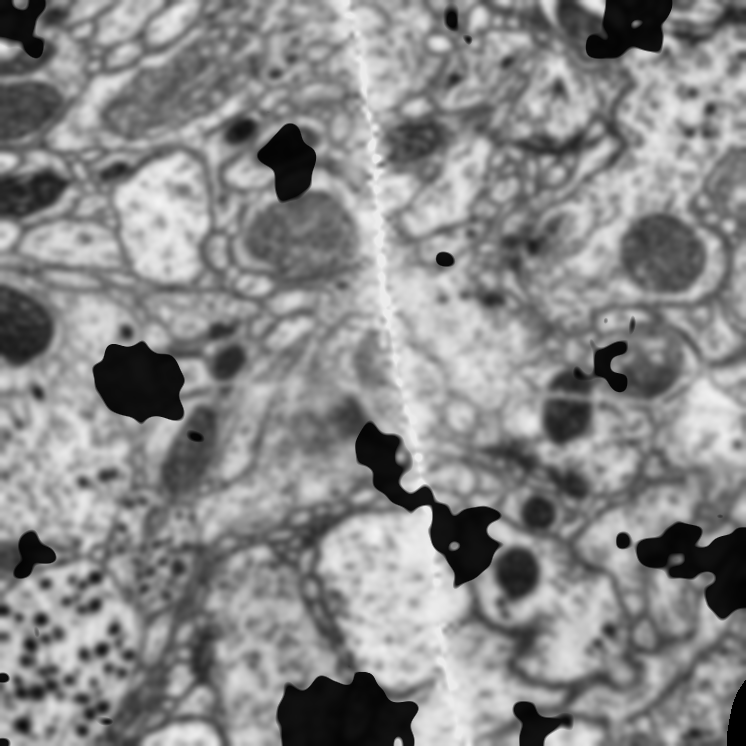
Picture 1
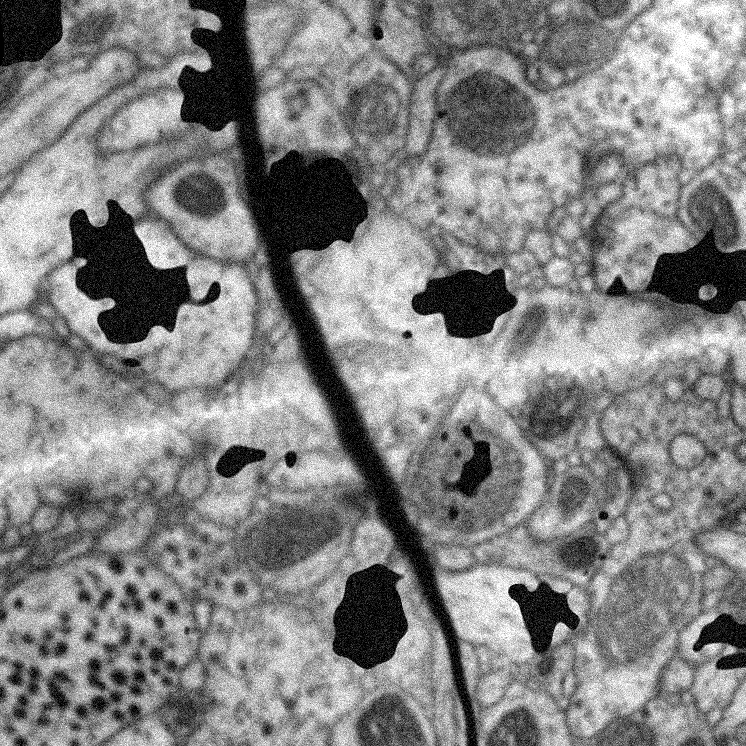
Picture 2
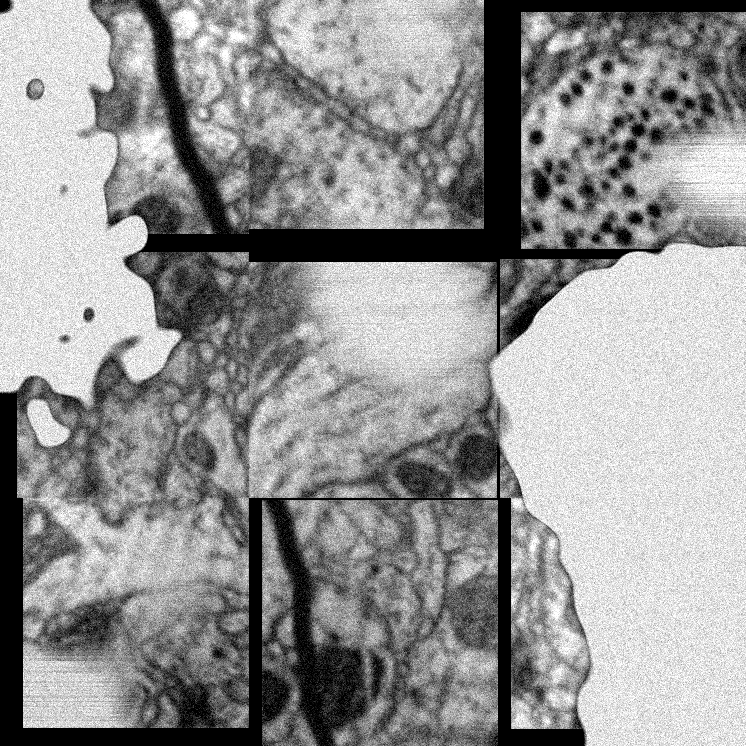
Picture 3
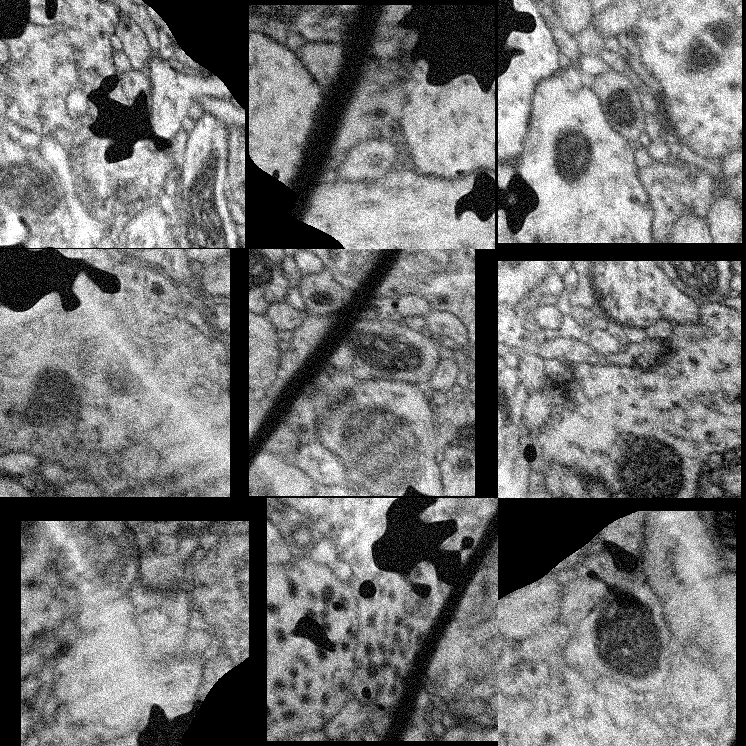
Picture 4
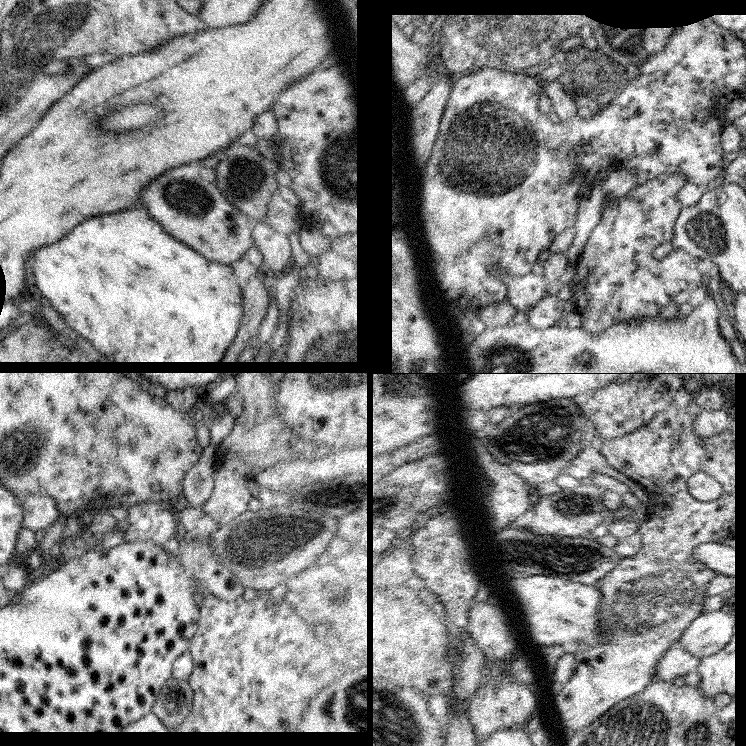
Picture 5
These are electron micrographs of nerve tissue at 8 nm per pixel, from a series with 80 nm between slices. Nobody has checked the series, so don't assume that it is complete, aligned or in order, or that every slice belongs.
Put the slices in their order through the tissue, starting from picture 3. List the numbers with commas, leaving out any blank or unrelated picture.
3, 5, 2, 1, 4

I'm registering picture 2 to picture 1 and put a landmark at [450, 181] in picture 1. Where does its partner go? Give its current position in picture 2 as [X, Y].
[562, 332]

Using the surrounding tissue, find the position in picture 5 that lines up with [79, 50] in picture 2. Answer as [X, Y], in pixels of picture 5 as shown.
[45, 47]

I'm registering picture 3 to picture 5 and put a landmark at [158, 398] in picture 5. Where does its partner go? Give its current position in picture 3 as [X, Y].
[382, 138]

